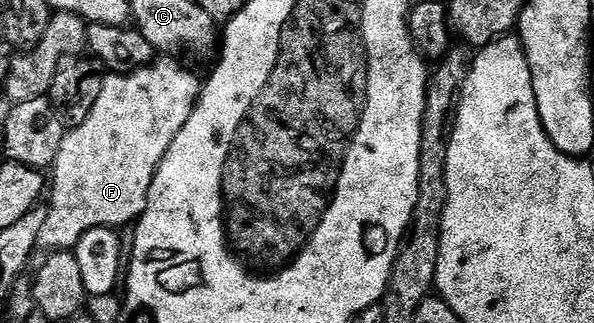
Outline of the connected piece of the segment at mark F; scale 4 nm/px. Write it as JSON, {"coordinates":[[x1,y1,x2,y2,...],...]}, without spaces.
{"coordinates":[[165,54,154,59,153,63,131,72,106,75,103,90,99,90,99,98,95,101,95,106,91,106,91,114,83,118,79,127,66,131,63,146,59,146,57,160,51,166,53,197,47,201,47,222,43,222,37,243,42,253,76,249,87,230,120,230,125,224,140,220,145,213,155,174,171,142,175,142,175,134,187,126,187,118,191,118,203,87,202,77,197,77,177,60,180,59]]}

